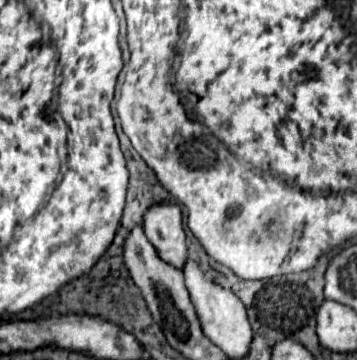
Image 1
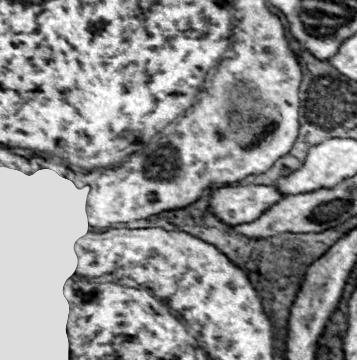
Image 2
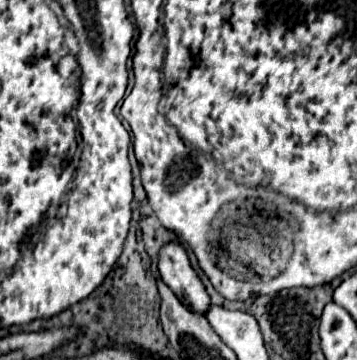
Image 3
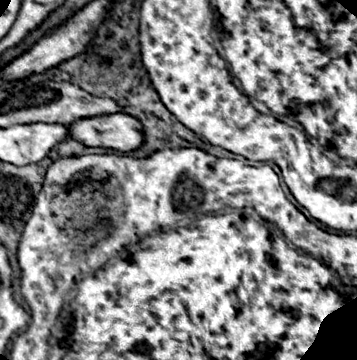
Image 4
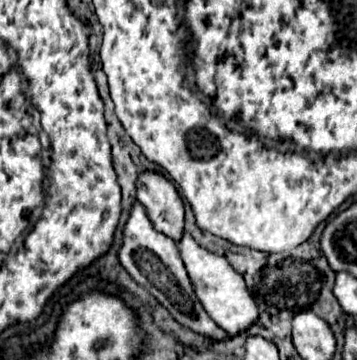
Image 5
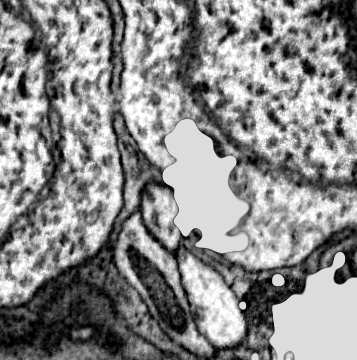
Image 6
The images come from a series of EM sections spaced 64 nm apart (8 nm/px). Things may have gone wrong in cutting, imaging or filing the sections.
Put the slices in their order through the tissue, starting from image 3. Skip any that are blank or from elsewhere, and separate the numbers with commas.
3, 4, 2, 1, 6, 5

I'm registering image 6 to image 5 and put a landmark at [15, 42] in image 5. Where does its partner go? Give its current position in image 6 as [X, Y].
[35, 21]

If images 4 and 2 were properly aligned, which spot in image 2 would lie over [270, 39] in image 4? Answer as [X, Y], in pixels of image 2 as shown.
[144, 345]

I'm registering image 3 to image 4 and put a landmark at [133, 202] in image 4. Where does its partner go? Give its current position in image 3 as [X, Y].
[222, 205]

